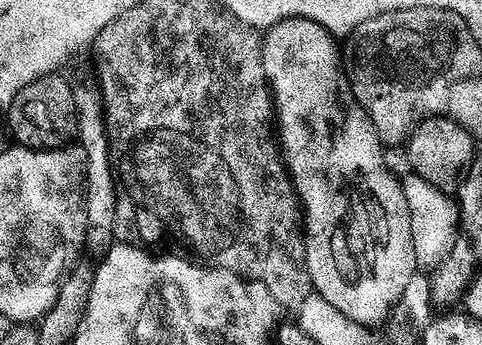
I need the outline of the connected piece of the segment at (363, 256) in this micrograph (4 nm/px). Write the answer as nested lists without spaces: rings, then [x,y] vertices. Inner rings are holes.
[[[302,18],[279,22],[264,33],[264,71],[274,98],[282,160],[290,170],[298,200],[304,206],[306,262],[314,292],[328,299],[336,311],[344,311],[355,326],[379,326],[403,300],[420,262],[402,182],[382,163],[384,146],[378,140],[374,124],[350,94],[350,86],[340,68],[340,49],[334,44],[335,38],[314,22]]]

